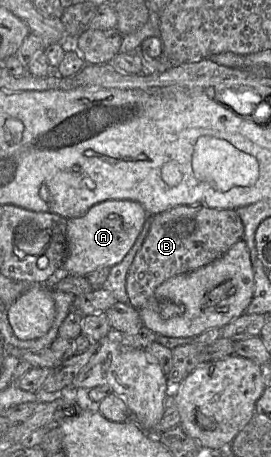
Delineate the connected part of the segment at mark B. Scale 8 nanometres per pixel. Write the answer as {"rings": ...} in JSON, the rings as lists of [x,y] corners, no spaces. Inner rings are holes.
{"rings":[[[182,205],[151,216],[149,232],[126,278],[129,304],[137,309],[153,310],[169,319],[182,314],[182,309],[171,301],[159,301],[155,290],[166,280],[201,268],[224,255],[242,239],[243,223],[235,209]]]}

